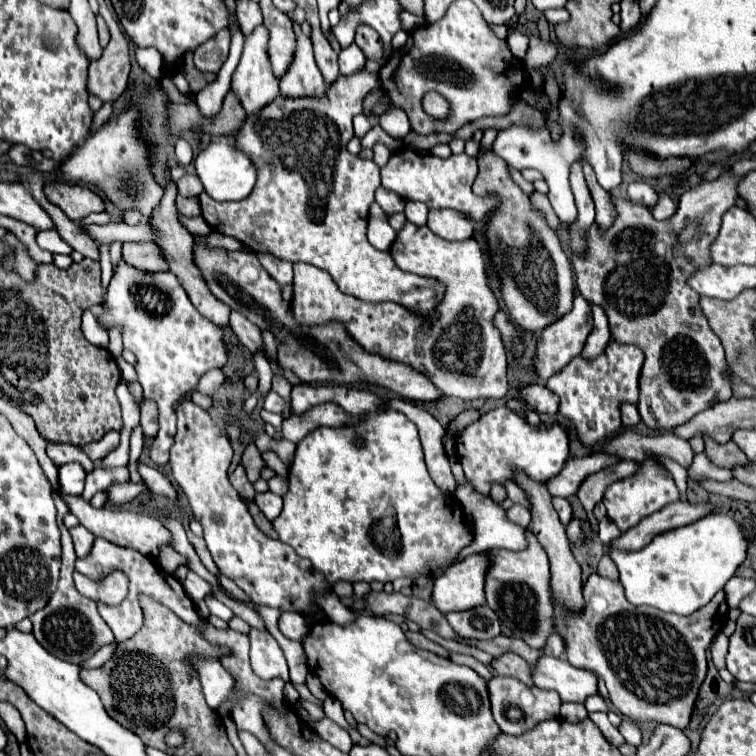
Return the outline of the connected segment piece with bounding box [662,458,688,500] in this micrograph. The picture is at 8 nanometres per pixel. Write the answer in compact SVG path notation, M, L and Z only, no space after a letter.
M662 458L662 464L666 466L666 470L674 476L676 480L676 486L682 494L682 500L686 500L686 480L688 480L688 474L686 474L686 468L682 468L678 462L670 460L670 458Z

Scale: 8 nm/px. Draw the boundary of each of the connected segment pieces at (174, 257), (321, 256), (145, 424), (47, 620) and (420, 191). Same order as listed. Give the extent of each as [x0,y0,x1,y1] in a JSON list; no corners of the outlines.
[[150,182,230,328],[198,68,444,314],[140,400,158,438],[30,494,114,664],[382,146,498,224]]

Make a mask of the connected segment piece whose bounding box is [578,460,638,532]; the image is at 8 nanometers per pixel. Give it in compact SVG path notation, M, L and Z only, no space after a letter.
M622 460L622 462L616 462L608 468L602 468L600 472L594 472L590 474L578 488L578 498L582 502L582 506L586 511L588 521L594 531L598 531L598 521L593 515L593 509L600 500L602 500L602 494L604 490L608 488L608 484L616 482L616 480L622 480L626 476L632 476L634 472L638 470L638 462L632 462L632 460Z

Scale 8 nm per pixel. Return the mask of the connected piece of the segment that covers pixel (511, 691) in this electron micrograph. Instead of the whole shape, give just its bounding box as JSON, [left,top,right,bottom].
[488,676,560,736]

